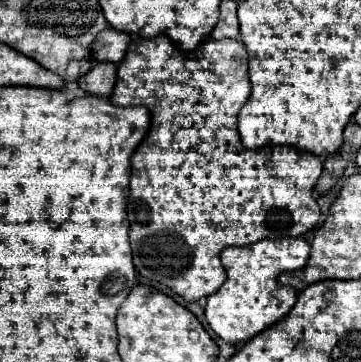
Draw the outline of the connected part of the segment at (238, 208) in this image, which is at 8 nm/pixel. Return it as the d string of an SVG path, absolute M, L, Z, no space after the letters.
M158 35L154 39L138 39L132 41L126 57L118 65L118 79L116 87L112 91L112 103L114 105L144 105L150 109L152 123L146 139L140 143L136 153L132 155L132 179L130 179L130 199L128 199L128 221L130 221L130 245L134 255L134 265L138 273L146 279L152 279L156 283L162 283L176 291L184 301L198 301L200 297L208 297L218 291L218 287L226 281L226 275L222 271L222 265L218 261L218 255L224 247L230 245L250 245L262 239L280 239L280 237L302 237L306 231L314 229L320 223L320 207L314 199L314 185L322 173L322 161L306 151L292 149L292 147L264 147L264 149L246 149L240 141L238 129L236 129L236 117L240 107L250 97L250 77L248 77L248 51L242 45L242 41L236 39L206 39L198 45L198 49L190 53L182 53L166 35Z

